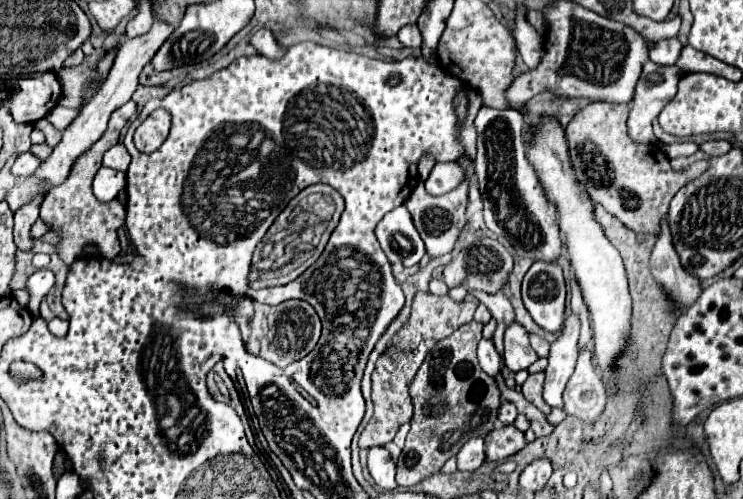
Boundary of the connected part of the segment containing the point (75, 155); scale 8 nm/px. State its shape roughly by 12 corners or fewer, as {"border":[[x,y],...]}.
{"border":[[172,26],[120,46],[102,88],[32,176],[6,192],[12,212],[48,194],[132,98]]}

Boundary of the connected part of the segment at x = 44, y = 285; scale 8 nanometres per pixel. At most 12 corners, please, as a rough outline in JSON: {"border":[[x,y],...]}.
{"border":[[47,269],[28,279],[27,308],[34,319],[42,299],[55,284],[54,273]]}

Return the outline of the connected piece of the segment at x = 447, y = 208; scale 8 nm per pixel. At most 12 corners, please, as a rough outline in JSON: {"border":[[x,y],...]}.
{"border":[[468,180],[404,202],[428,256],[450,252],[466,226]]}

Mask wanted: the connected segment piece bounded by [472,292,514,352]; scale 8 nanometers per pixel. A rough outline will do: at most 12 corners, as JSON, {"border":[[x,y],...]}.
{"border":[[472,292],[490,314],[498,320],[494,334],[496,350],[504,350],[504,326],[512,322],[514,310],[510,300],[502,294]]}

